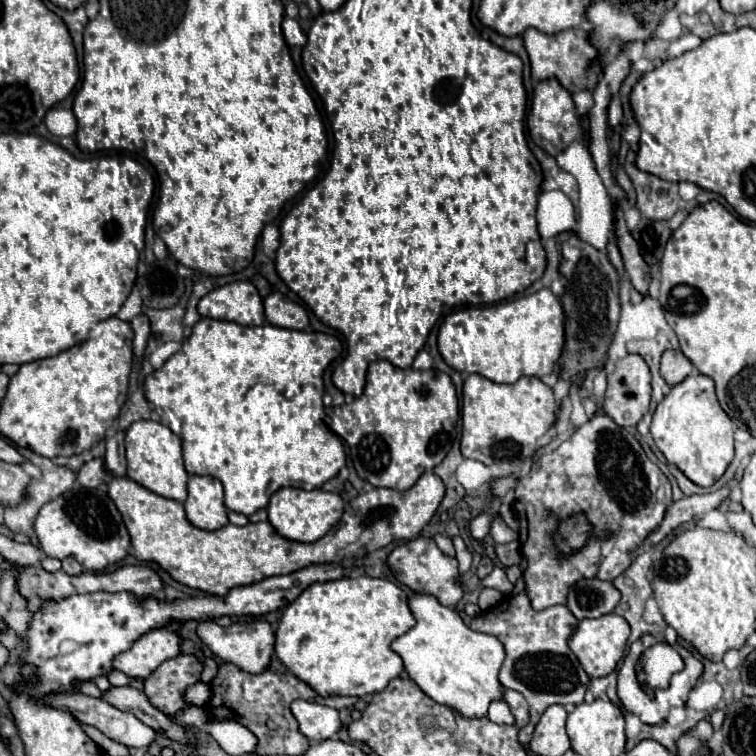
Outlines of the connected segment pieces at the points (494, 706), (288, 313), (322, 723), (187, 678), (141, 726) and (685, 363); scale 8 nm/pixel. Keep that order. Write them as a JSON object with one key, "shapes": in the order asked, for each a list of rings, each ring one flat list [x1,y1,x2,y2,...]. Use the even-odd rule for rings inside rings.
{"shapes":[[[494,700,490,704,488,718,499,725,511,725,515,722,510,708,504,700]],[[279,291,269,293,263,299,263,307,265,307,265,317,271,325,285,329,305,329,309,325,307,311]],[[297,699,291,705,291,711,293,711,295,719,299,721,299,729,303,731,303,735,307,735,307,739,311,739,311,743,331,739,341,729,339,711,333,707]],[[179,655,161,663,155,673,145,679,145,695,147,699,169,715,185,709,185,701,181,693,199,681,203,665,193,655]],[[73,693,73,695,47,695,47,699,41,699,41,703,53,705,53,707,59,707,59,709,65,709,65,711,71,711,81,723,87,723,87,725,97,727,109,739,113,739,117,743,123,743,127,747,149,747,155,741,155,735,157,735,155,729,151,729,145,723,141,723,133,713,119,711,113,705,109,705,107,701,103,701,103,699,87,697,83,693]],[[665,351,661,357,661,377,667,385,677,385,693,373,693,363,681,351]]]}

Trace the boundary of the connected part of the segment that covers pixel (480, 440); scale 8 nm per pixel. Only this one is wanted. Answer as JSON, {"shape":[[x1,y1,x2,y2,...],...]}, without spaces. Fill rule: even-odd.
{"shape":[[469,375,463,383,461,453,485,465,501,465,501,459,529,459,535,453,537,439,555,423,555,411,553,391,537,377,521,377,511,385,499,385,483,375]]}

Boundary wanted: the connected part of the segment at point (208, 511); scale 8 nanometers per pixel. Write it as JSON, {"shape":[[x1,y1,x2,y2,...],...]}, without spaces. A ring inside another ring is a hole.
{"shape":[[193,475,187,481,187,499,185,499,185,515,187,519,207,531,221,529,227,525,227,509,223,503,223,487,217,479]]}

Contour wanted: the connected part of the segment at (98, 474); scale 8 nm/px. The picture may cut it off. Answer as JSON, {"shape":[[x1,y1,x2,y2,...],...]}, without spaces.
{"shape":[[91,459,85,463,79,473,77,473,77,483,85,489,95,489,103,481,105,471,103,471,103,459]]}

